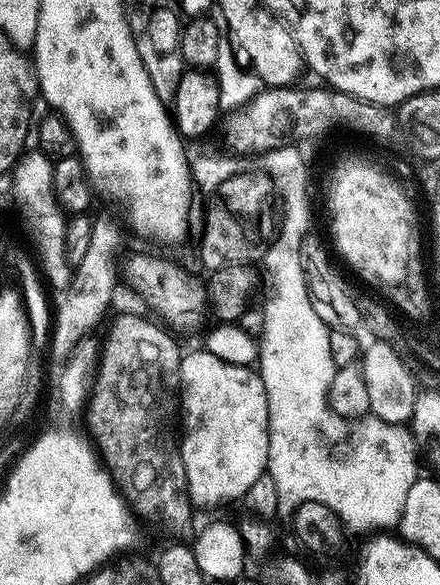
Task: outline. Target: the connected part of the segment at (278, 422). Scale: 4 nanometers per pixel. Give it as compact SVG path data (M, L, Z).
M281 147L265 152L264 159L269 178L278 179L276 191L280 203L282 199L280 226L264 256L266 271L270 274L270 296L262 311L262 335L260 334L256 364L257 373L264 381L264 393L268 397L270 437L266 470L276 483L278 506L283 512L293 512L295 507L308 501L320 501L320 505L328 505L328 509L338 514L338 522L347 532L355 531L362 536L367 533L386 533L397 528L404 513L404 501L408 498L408 492L420 478L418 449L414 445L416 437L409 426L380 421L374 415L367 414L351 426L355 427L345 441L347 420L330 408L330 386L336 370L329 349L331 328L320 321L320 313L315 312L313 301L307 296L307 288L303 287L304 272L299 267L298 243L307 218L302 163L299 163L294 151L284 151Z

